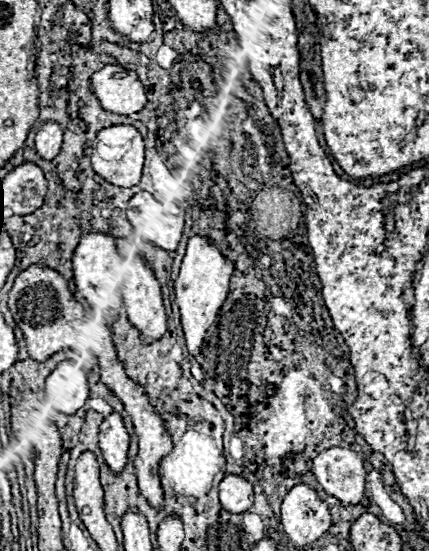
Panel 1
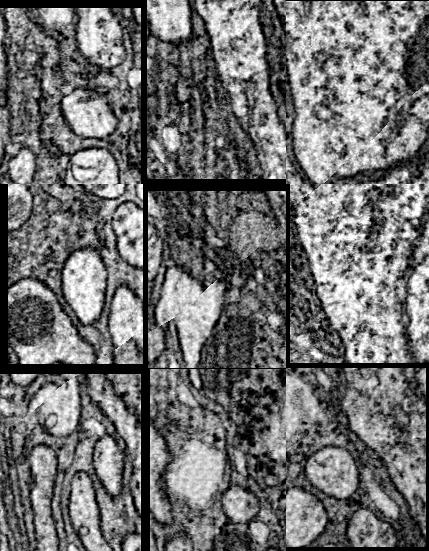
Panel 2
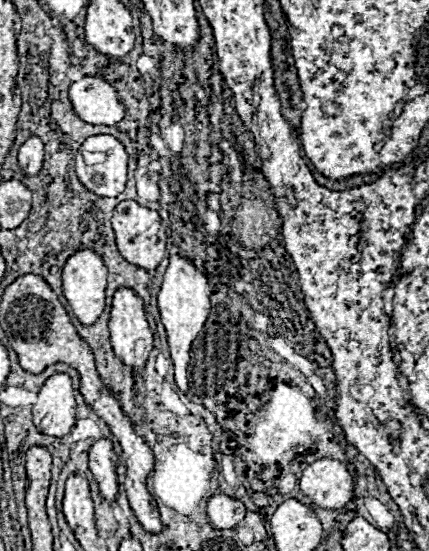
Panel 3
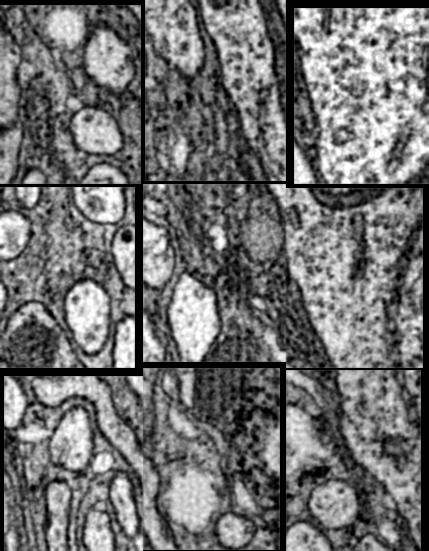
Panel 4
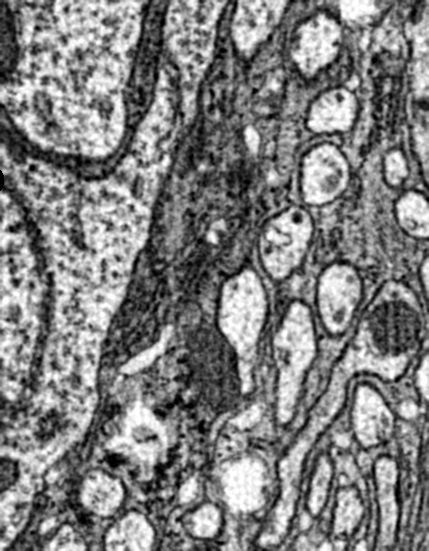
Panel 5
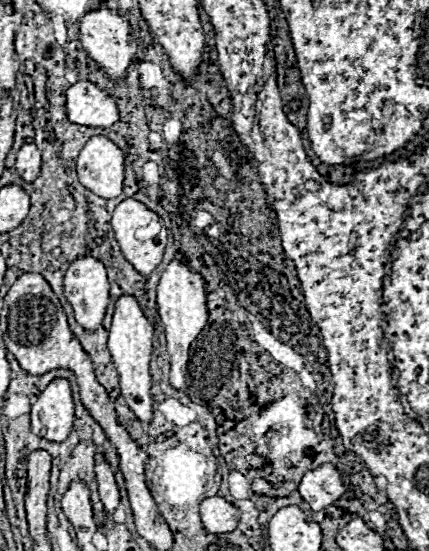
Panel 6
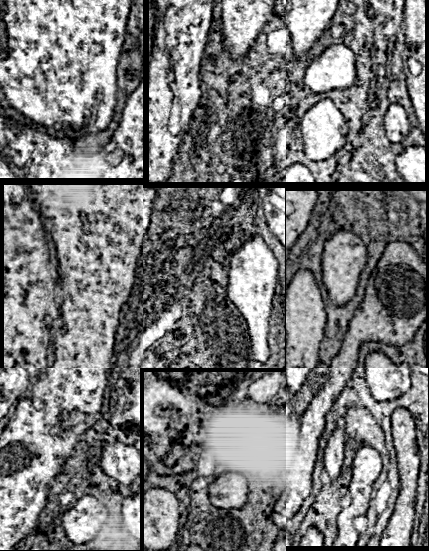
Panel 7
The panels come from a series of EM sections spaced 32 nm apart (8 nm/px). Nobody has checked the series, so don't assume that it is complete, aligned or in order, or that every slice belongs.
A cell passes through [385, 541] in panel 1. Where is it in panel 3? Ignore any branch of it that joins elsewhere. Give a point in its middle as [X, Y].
[365, 547]

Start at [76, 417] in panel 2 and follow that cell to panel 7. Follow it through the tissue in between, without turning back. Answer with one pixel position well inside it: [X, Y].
[387, 376]

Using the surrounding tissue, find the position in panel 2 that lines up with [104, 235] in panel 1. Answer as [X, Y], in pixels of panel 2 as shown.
[91, 247]

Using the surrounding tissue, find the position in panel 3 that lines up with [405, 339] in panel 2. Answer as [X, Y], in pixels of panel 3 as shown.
[394, 350]

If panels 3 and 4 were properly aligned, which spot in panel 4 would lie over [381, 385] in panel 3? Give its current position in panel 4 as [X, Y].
[386, 402]

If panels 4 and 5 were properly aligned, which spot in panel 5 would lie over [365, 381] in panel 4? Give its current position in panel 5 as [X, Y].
[72, 356]

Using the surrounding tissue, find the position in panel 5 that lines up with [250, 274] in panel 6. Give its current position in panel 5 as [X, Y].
[174, 281]

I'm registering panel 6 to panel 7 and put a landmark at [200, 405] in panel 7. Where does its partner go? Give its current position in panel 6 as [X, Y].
[242, 428]

